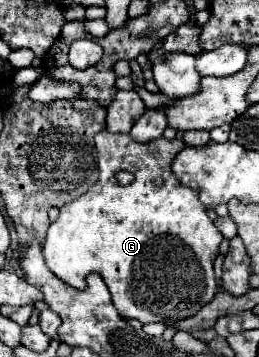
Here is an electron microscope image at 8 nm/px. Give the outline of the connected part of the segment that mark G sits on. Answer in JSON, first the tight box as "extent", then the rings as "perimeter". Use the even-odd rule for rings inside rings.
{"extent":[42,131,222,325],"perimeter":[[[100,131],[94,141],[98,149],[100,177],[86,195],[64,205],[58,221],[50,225],[42,245],[48,269],[74,289],[86,289],[86,277],[90,273],[98,273],[108,285],[118,313],[122,317],[138,319],[140,323],[160,321],[164,325],[172,325],[196,315],[200,307],[210,303],[218,291],[212,261],[218,255],[222,235],[206,215],[206,207],[202,207],[198,193],[184,187],[170,171],[170,163],[184,143],[180,139],[168,141],[164,137],[150,143],[134,143],[130,135],[110,131]],[[118,171],[130,171],[134,181],[120,187],[116,181]],[[156,179],[162,179],[162,185],[156,185]]]}

